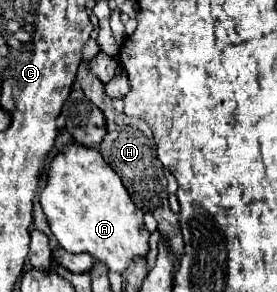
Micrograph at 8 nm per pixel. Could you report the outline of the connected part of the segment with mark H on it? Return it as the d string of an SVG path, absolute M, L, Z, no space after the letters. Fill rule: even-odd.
M90 39L84 49L82 49L82 63L78 67L78 75L76 81L80 83L84 95L98 105L98 109L102 109L102 113L106 115L106 127L108 133L102 141L100 153L104 157L104 161L118 173L118 177L122 179L124 187L128 189L132 201L142 209L142 211L150 211L154 215L154 219L158 221L158 231L162 233L162 237L170 243L170 249L176 253L176 257L184 251L184 243L182 243L182 233L178 227L178 213L174 213L168 205L168 189L166 189L166 177L164 177L164 167L158 161L156 153L154 153L154 139L152 139L152 131L150 127L134 117L128 117L124 113L118 113L112 107L112 99L106 97L104 93L104 85L102 81L88 69L90 61L100 53L98 49L98 41Z

